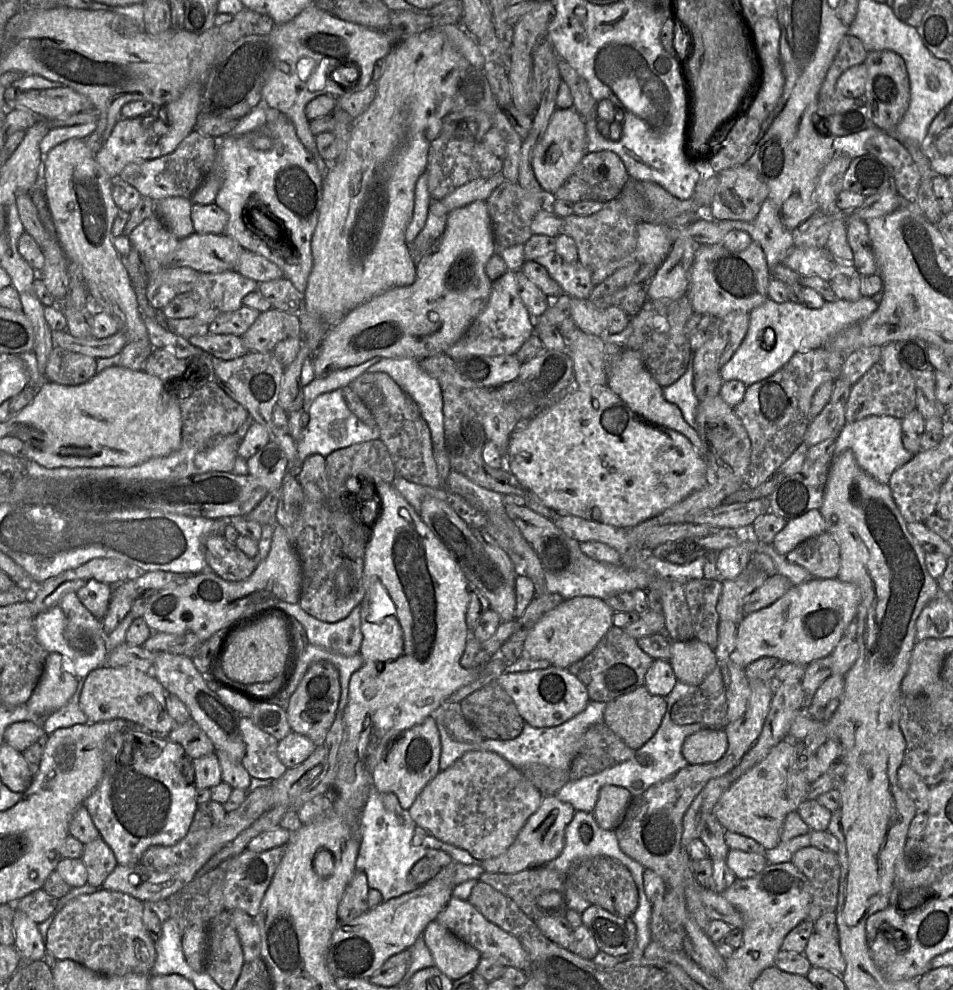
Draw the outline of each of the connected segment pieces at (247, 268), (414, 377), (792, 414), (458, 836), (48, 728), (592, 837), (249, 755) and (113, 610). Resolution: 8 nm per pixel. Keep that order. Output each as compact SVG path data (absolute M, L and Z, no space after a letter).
M246 249L239 256L236 271L259 284L284 277L283 271L275 263Z
M381 358L377 364L369 367L365 372L384 372L388 374L417 405L421 417L430 430L434 458L440 477L444 481L449 476L452 468L445 448L443 397L439 382L420 367L420 360L415 358Z
M825 348L798 352L770 377L747 386L741 403L734 407L751 441L751 456L745 485L754 488L765 482L803 442L812 421L813 396L825 382L840 376L844 356Z
M472 751L439 774L417 796L408 812L417 826L438 840L466 850L473 858L484 861L505 853L528 819L543 800L541 792L510 762L496 753Z
M78 679L78 687L66 705L45 717L42 725L45 733L51 734L57 729L67 728L77 724L96 723L89 722L87 716L79 706L83 681L84 679Z
M581 811L575 812L573 819L565 829L565 845L562 853L556 859L545 864L544 866L553 868L554 870L564 874L569 870L570 867L573 866L576 861L594 856L608 856L621 862L630 870L636 883L638 892L639 886L642 886L643 892L645 893L643 884L643 873L645 867L639 862L630 858L621 850L616 832L614 830L602 829L596 822L595 817L592 813Z
M241 717L240 732L246 745L242 766L256 779L277 780L288 768L277 755L279 740L256 726L249 717Z
M127 579L116 585L110 599L108 611L101 619L105 634L112 633L130 612L132 603L138 597L133 579Z

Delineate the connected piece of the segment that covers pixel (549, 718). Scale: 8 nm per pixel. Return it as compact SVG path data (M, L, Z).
M550 666L543 670L503 674L496 680L496 684L512 698L524 722L534 728L549 728L564 724L581 713L590 701L586 686L567 668Z

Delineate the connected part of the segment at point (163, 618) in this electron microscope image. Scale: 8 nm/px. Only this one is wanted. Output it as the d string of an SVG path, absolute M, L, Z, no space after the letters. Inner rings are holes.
M275 525L269 552L250 577L231 582L212 571L193 574L185 582L155 593L141 618L153 632L173 635L193 633L205 642L239 616L281 602L299 603L301 588L302 569L298 554L285 529Z

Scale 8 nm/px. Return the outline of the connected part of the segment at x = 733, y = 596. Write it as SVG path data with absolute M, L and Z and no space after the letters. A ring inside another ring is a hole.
M750 560L736 578L722 580L723 587L717 603L719 618L737 625L744 616L744 599L768 578L769 576Z

